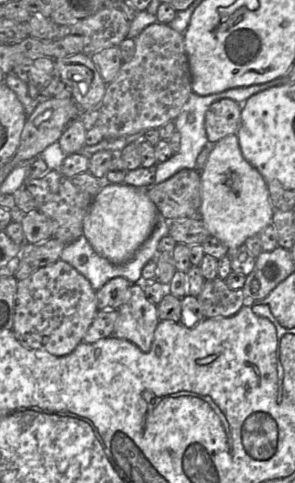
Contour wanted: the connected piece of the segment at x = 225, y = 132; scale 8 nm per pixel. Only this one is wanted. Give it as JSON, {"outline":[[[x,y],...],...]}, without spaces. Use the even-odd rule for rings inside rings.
{"outline":[[[232,99],[213,102],[205,114],[205,130],[209,145],[236,135],[241,124],[241,106]]]}

